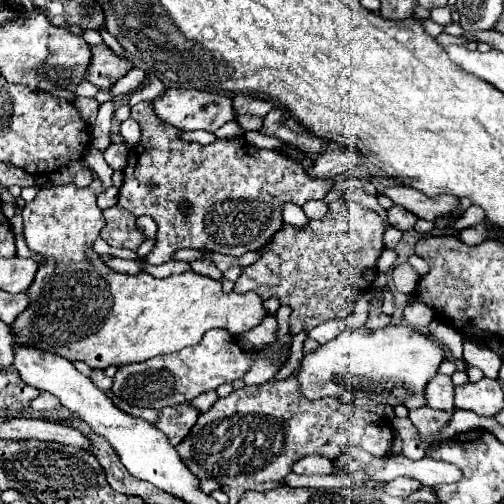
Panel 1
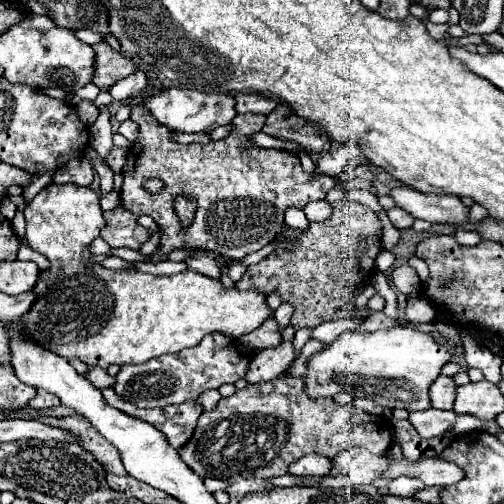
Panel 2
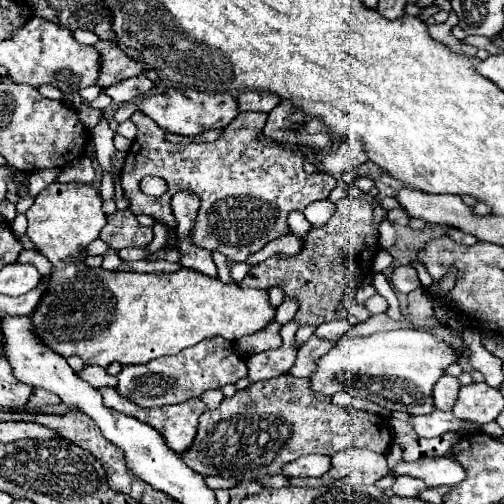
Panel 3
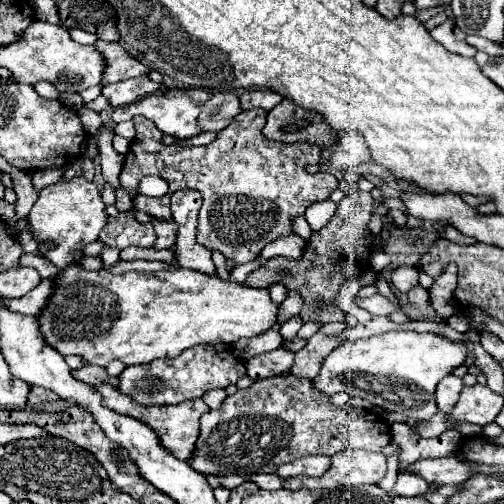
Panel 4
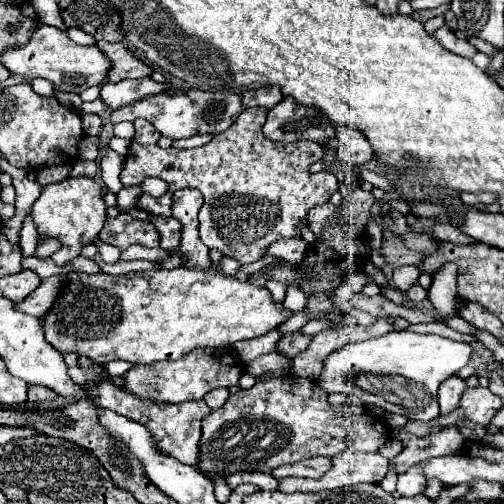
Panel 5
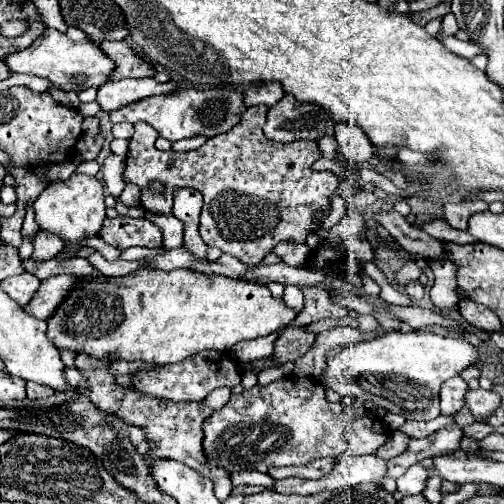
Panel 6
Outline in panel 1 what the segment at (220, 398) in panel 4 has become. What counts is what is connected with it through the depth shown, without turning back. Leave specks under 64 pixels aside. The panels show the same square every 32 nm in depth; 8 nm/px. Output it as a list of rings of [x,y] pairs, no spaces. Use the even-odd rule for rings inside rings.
[[[206,392],[206,394],[200,394],[196,400],[192,400],[190,404],[192,404],[192,408],[196,408],[198,412],[206,412],[206,410],[214,404],[216,398],[218,398],[216,392]]]

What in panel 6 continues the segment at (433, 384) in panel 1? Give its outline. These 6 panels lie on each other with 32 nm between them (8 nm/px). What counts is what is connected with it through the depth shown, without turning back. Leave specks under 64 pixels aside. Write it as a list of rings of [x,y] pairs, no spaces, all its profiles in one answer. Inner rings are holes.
[[[456,376],[452,380],[446,380],[440,391],[440,413],[451,415],[459,412],[464,406],[464,397],[468,390],[468,384]]]

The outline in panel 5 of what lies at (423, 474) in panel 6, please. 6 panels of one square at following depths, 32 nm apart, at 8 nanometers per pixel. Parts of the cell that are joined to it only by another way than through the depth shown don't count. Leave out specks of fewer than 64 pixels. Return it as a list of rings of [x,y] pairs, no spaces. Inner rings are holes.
[[[412,466],[412,468],[408,468],[408,472],[398,476],[396,492],[400,496],[416,496],[416,494],[424,494],[424,490],[426,490],[426,478],[420,472],[420,468]]]

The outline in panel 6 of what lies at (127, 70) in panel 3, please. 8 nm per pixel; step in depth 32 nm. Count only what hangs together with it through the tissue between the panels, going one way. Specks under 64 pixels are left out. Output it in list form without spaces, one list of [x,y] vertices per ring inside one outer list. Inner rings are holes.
[[[102,42],[100,50],[110,56],[116,64],[116,72],[112,72],[112,80],[122,78],[146,78],[154,76],[154,68],[138,58],[126,42]]]

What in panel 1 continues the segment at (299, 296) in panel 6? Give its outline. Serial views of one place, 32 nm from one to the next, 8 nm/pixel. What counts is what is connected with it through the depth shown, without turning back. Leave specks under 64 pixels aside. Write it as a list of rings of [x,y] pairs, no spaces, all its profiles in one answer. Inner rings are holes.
[[[282,306],[275,313],[278,322],[278,338],[276,342],[264,346],[258,352],[246,352],[238,346],[238,342],[234,340],[232,334],[228,334],[228,330],[222,328],[214,328],[210,332],[204,334],[202,342],[190,348],[184,348],[180,352],[174,354],[164,354],[164,356],[156,356],[152,360],[144,360],[140,364],[126,364],[120,366],[118,372],[114,374],[114,384],[112,384],[112,394],[132,406],[138,408],[156,408],[162,410],[166,406],[176,406],[176,404],[184,404],[196,396],[200,396],[202,392],[208,390],[216,390],[220,385],[230,384],[238,378],[242,378],[252,364],[266,356],[268,350],[280,352],[280,350],[288,350],[292,344],[292,334],[290,334],[290,326],[288,326],[288,314],[290,308]],[[244,370],[244,374],[242,374]],[[224,372],[224,378],[222,378]],[[232,374],[236,374],[236,378],[232,380]]]

